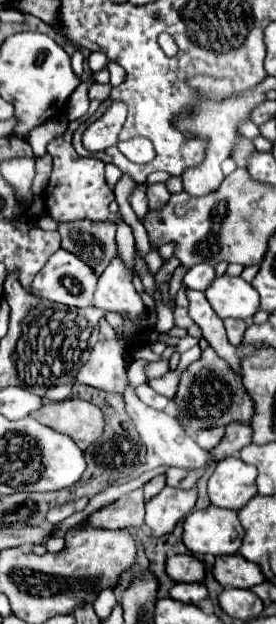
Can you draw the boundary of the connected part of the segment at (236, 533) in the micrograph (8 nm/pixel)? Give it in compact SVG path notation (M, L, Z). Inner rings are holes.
M215 505L203 511L193 511L183 523L183 541L195 555L237 553L243 537L245 529L237 517L237 511Z

